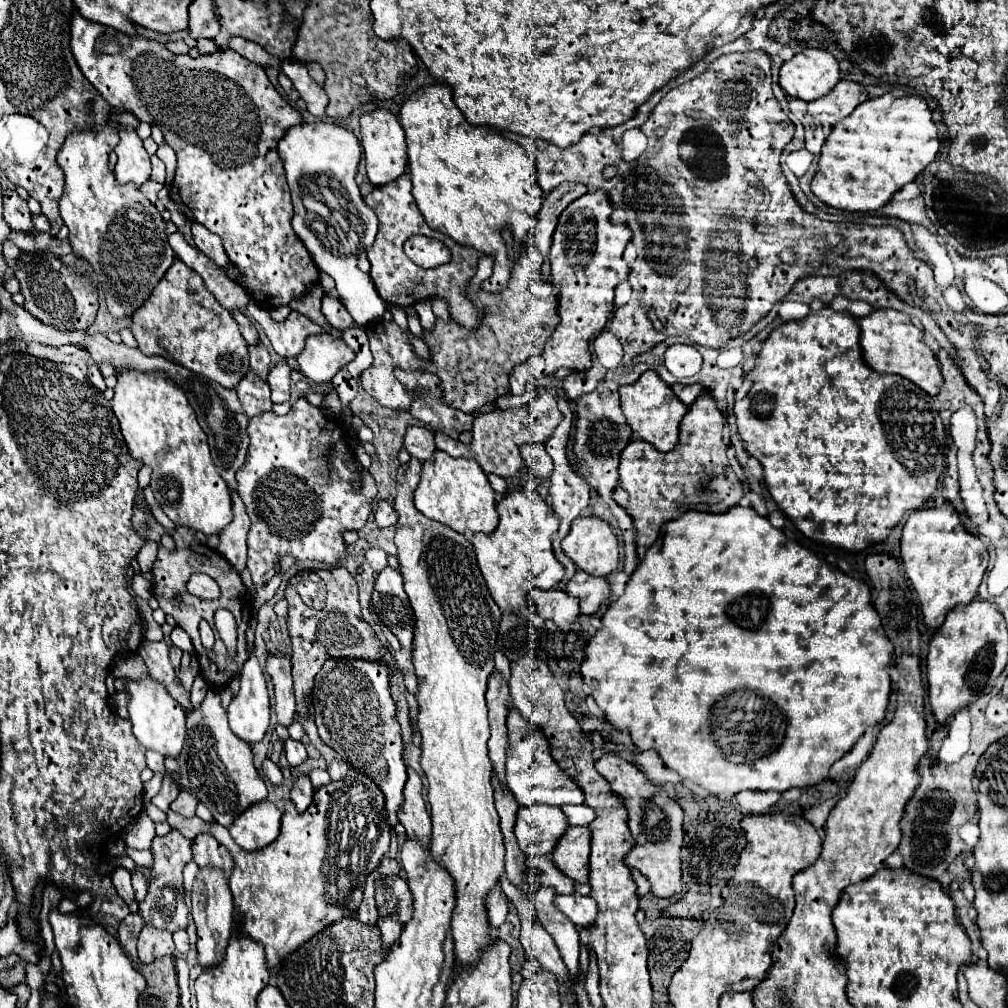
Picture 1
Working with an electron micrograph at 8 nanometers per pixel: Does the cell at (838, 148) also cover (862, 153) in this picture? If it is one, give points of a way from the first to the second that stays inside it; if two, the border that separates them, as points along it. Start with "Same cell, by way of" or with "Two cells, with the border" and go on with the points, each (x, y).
Same cell, by way of (850, 150)

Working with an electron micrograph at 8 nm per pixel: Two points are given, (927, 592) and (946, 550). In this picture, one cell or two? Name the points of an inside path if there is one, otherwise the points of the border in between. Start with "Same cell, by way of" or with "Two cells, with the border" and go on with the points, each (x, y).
Same cell, by way of (935, 574)

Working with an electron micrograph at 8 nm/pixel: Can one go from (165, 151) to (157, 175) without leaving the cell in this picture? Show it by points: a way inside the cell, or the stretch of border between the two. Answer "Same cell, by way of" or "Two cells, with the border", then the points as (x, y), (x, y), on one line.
Two cells, with the border (156, 155), (158, 155), (160, 157), (160, 160), (162, 160), (162, 162), (164, 162), (165, 164), (165, 183)

